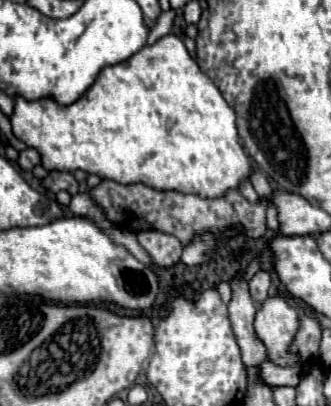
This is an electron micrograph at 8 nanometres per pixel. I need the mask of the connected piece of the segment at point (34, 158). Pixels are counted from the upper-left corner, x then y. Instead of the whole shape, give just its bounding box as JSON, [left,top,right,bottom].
[18,149,40,171]

